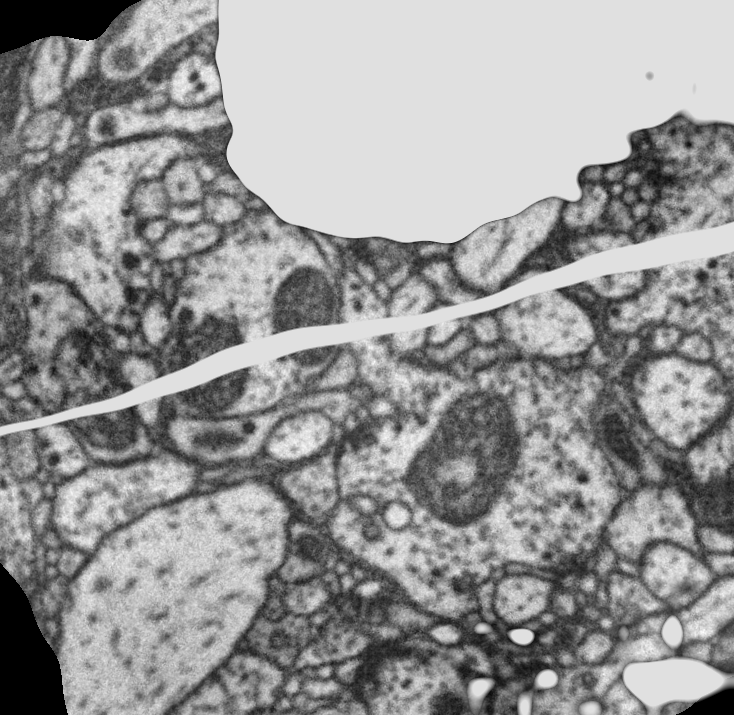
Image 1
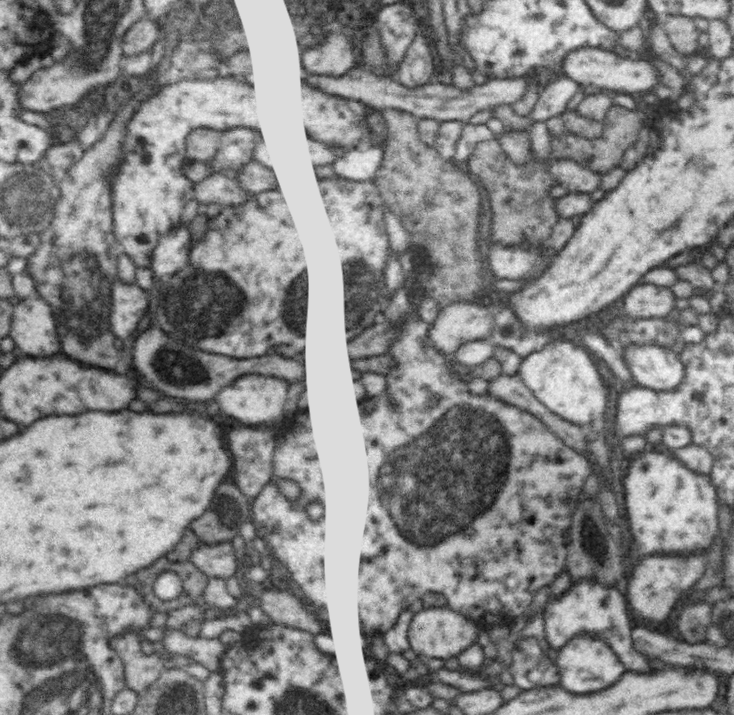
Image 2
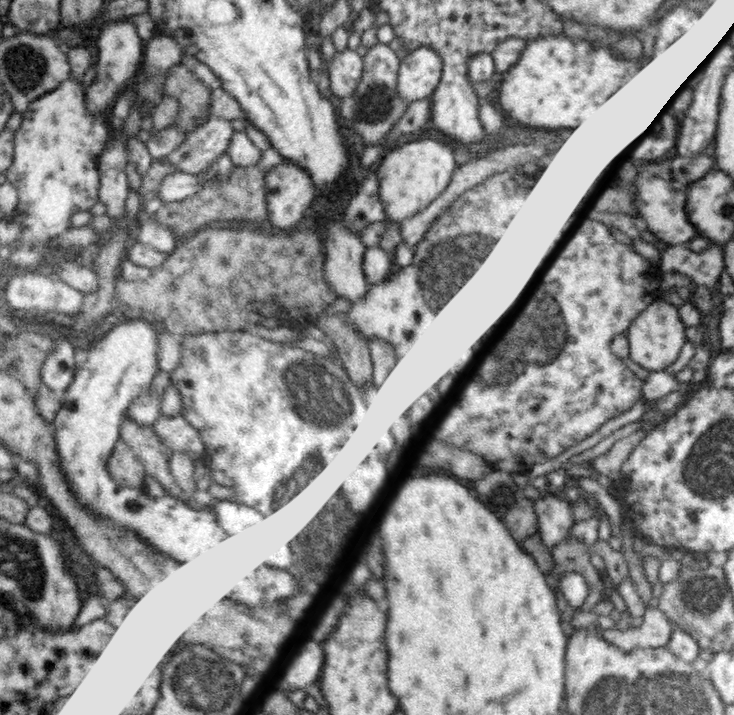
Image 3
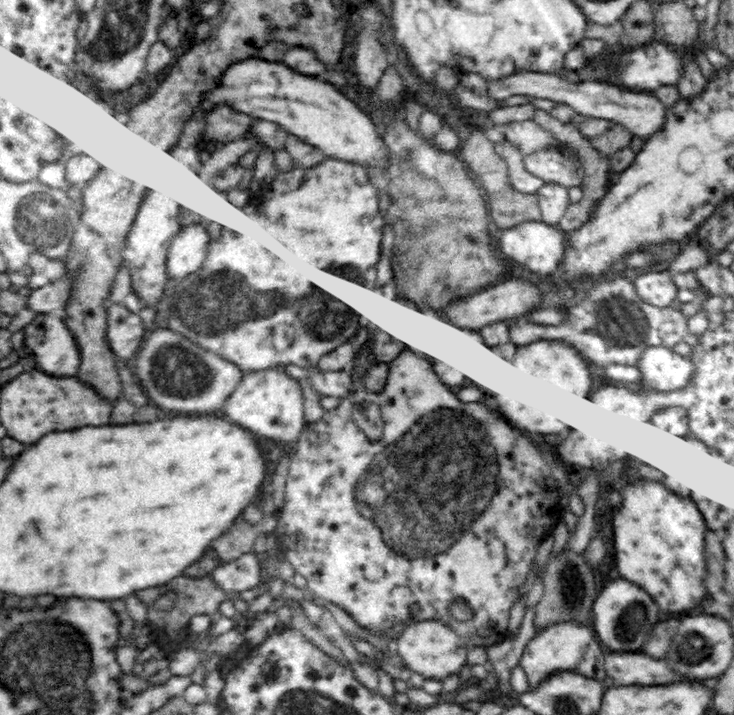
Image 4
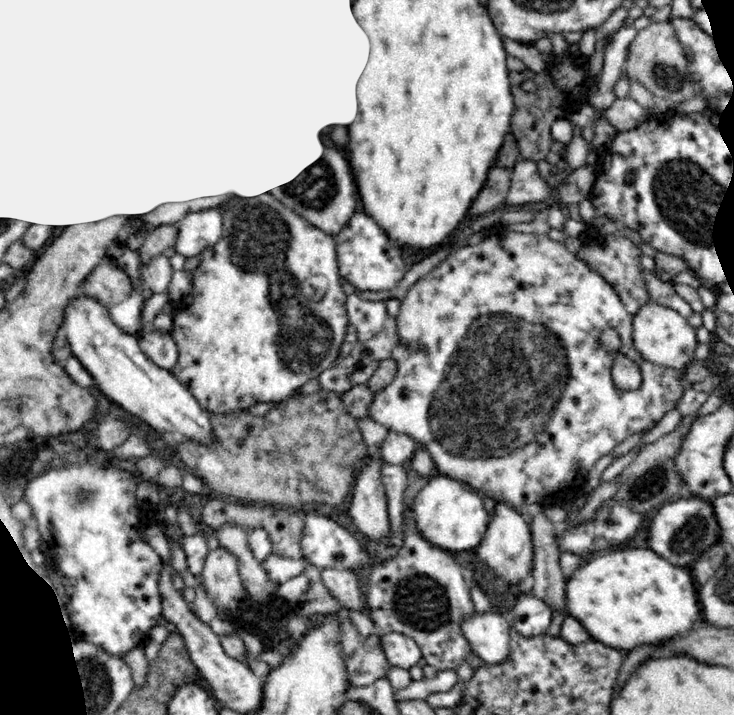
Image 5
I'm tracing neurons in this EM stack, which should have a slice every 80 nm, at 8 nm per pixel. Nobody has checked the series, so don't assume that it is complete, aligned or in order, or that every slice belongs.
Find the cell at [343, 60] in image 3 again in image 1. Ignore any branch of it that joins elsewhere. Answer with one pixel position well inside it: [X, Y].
[588, 202]

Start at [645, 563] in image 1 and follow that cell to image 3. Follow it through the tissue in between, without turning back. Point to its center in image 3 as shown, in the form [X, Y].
[714, 204]

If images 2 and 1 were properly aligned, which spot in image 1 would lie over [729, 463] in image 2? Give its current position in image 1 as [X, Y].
[729, 340]

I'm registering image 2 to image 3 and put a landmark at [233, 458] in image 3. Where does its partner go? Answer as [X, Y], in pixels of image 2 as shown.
[240, 228]

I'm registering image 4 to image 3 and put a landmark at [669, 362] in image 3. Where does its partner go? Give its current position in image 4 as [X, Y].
[405, 661]

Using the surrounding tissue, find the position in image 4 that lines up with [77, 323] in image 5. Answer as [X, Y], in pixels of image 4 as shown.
[253, 78]

